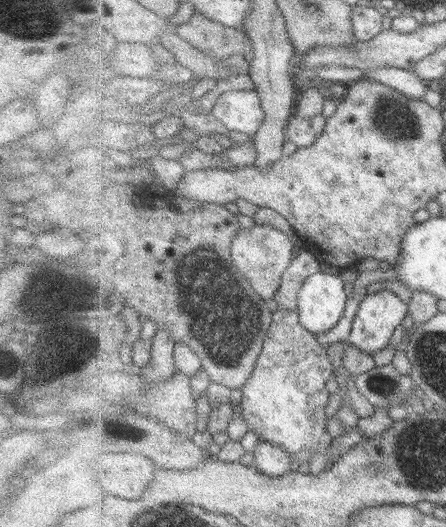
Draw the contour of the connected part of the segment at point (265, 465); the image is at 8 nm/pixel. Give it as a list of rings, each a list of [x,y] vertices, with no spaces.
[[[260,441],[252,455],[257,470],[271,478],[287,474],[291,470],[291,463],[295,461],[284,448],[265,441]]]

